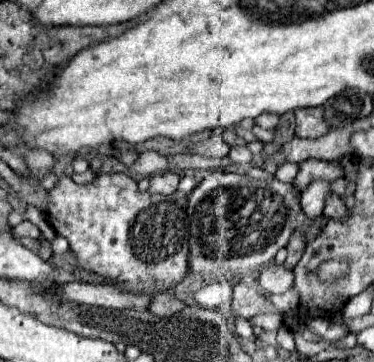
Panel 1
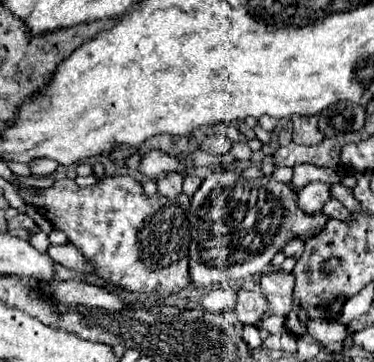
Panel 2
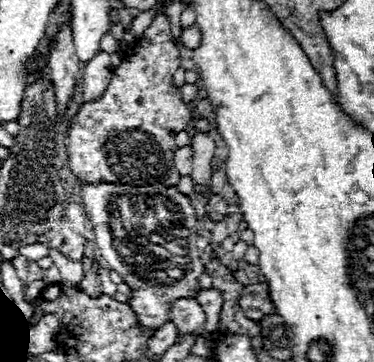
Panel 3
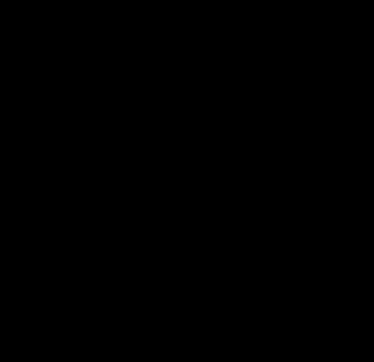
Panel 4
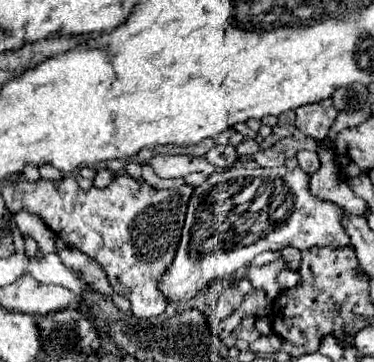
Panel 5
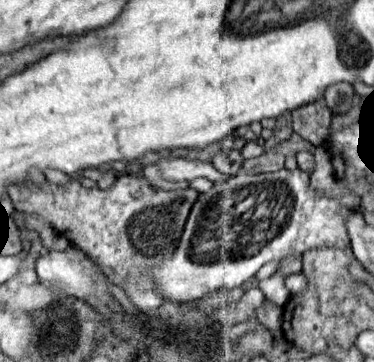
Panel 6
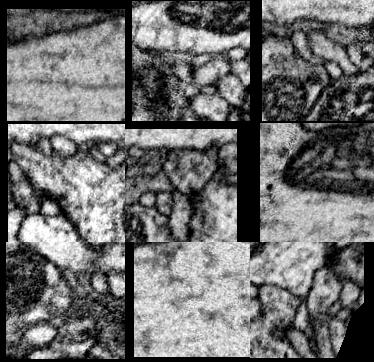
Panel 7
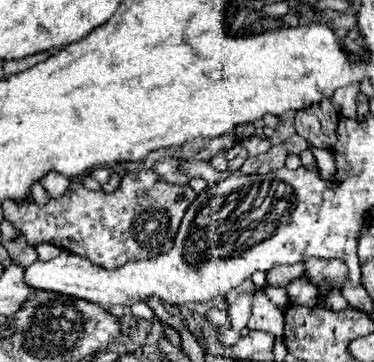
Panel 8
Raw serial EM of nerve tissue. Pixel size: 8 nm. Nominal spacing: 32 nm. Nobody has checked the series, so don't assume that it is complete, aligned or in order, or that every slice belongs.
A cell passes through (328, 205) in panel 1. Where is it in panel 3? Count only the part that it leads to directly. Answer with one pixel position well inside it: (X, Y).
(163, 339)

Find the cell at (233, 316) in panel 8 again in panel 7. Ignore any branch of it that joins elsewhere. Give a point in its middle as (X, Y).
(213, 72)

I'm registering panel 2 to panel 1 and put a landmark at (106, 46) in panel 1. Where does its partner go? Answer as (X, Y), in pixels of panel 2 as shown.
(99, 42)

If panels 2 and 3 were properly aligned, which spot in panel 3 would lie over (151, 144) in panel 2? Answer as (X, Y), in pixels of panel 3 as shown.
(220, 141)

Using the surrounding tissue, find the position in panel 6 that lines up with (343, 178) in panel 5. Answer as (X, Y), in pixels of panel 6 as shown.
(340, 177)

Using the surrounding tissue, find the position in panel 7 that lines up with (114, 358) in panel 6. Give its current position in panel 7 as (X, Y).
(61, 332)

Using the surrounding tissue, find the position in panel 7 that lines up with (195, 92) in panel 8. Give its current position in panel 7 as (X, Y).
(229, 331)

